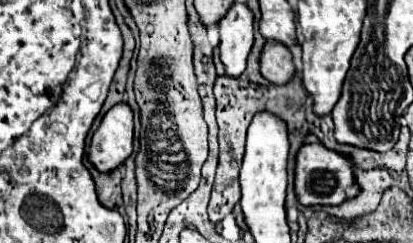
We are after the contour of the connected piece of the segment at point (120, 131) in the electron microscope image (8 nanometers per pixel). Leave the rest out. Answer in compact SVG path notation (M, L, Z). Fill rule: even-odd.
M121 103L107 111L101 127L93 133L89 145L89 163L101 171L111 173L133 153L133 113L129 105Z

